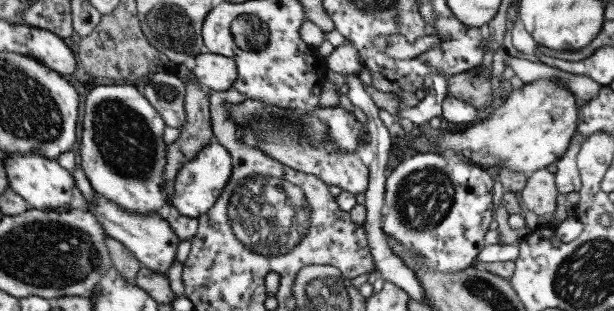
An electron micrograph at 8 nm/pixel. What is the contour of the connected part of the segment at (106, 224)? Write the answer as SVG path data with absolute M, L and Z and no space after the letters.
M95 191L89 199L85 200L85 203L87 203L87 213L91 213L95 220L103 226L105 234L121 242L135 256L141 266L147 267L155 273L167 273L171 263L176 259L176 247L179 239L165 220L157 214L147 216L127 214L119 205L105 199L103 195L99 195Z

